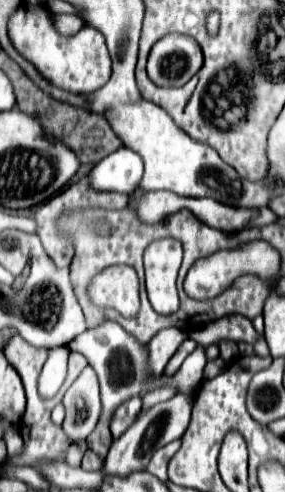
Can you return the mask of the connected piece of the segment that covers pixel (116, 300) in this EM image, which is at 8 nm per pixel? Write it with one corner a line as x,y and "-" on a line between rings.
109,266
89,282
89,300
97,308
113,308
123,318
139,314
139,278
131,266

